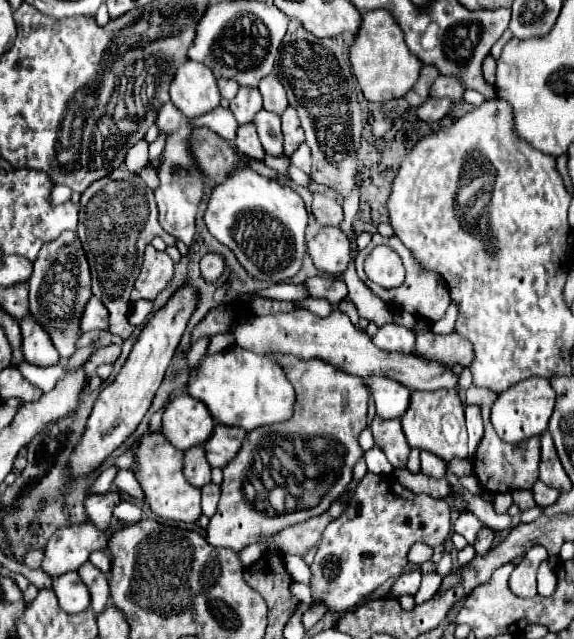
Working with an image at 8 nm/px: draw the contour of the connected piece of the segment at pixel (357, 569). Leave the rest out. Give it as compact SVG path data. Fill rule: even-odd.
M367 471L361 479L355 495L349 501L349 507L343 515L327 525L323 531L315 561L311 565L313 571L313 599L323 601L329 611L347 611L357 607L369 593L373 593L379 585L383 585L391 577L399 577L407 567L407 553L415 541L425 541L429 547L441 545L451 531L451 507L445 499L433 499L425 493L413 493L405 485L399 483L393 475L375 475Z

